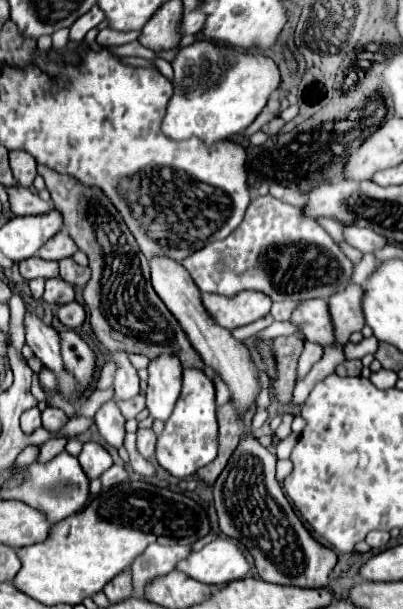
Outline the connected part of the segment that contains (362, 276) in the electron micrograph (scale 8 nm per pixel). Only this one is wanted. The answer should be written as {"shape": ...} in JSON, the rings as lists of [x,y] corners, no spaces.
{"shape":[[[372,253],[362,255],[362,259],[358,263],[354,263],[354,273],[352,273],[350,281],[356,285],[362,285],[368,279],[368,275],[374,271],[374,265],[376,265],[376,259]]]}

